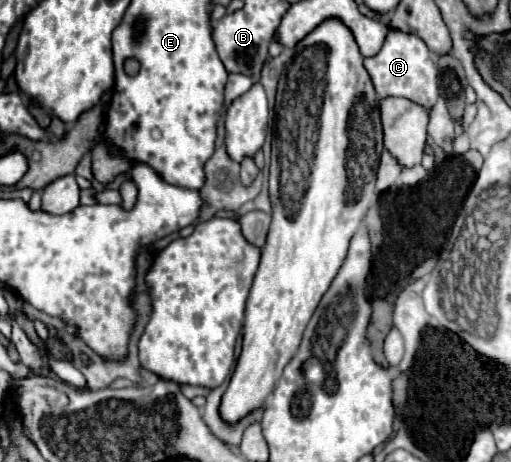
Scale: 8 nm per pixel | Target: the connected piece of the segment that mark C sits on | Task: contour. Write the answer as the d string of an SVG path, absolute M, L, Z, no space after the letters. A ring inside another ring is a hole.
M390 28L382 50L378 54L374 54L374 58L366 58L364 66L370 72L376 94L380 98L402 96L402 98L408 98L416 104L426 106L426 108L432 108L436 104L436 98L438 98L438 70L436 70L436 64L430 58L428 46L418 36Z

